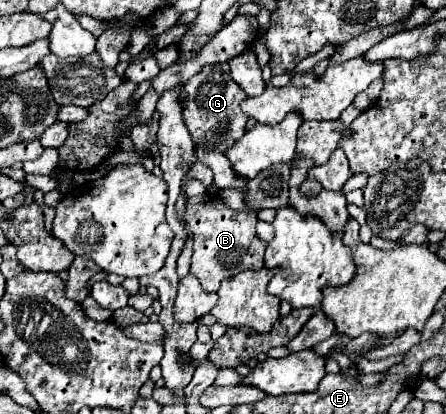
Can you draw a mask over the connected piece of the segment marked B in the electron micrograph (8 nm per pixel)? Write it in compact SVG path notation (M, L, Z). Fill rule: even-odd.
M199 194L187 198L185 224L193 234L191 274L199 278L205 292L217 292L223 278L243 270L261 270L265 242L257 238L257 212L231 210L217 194Z

